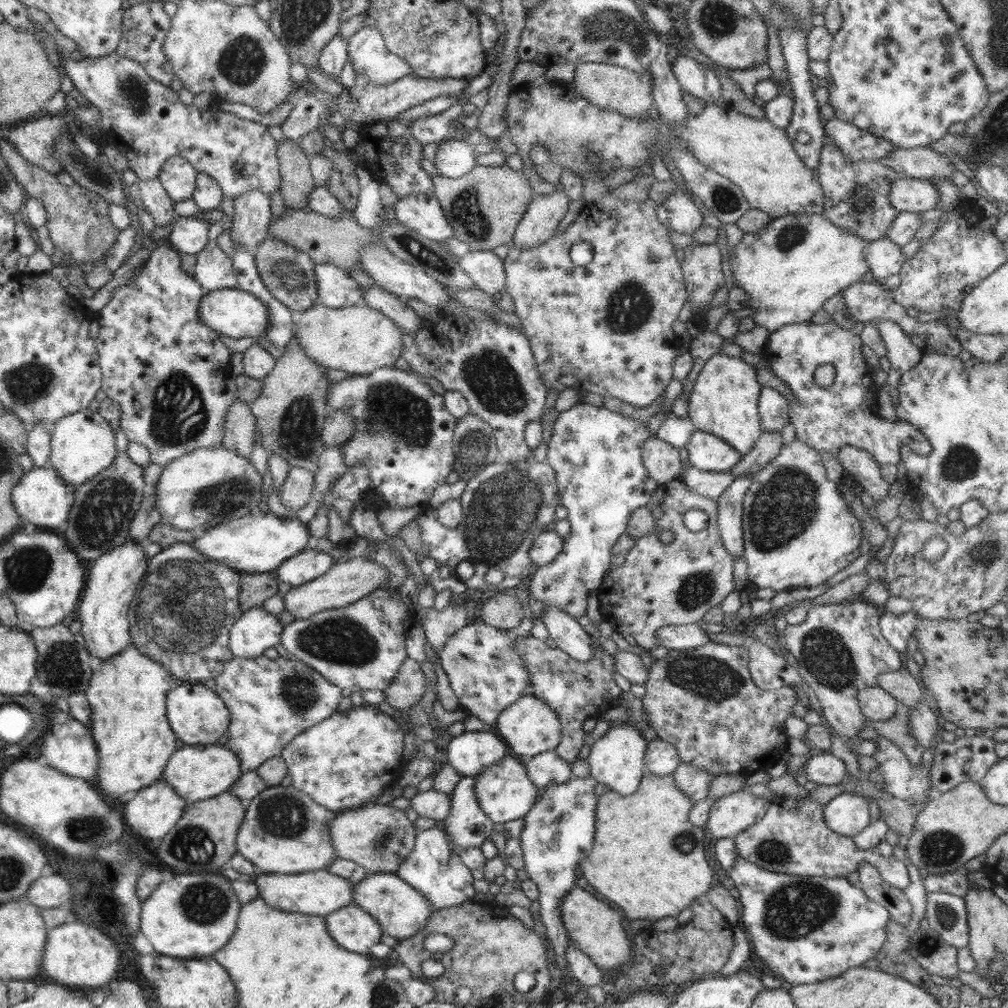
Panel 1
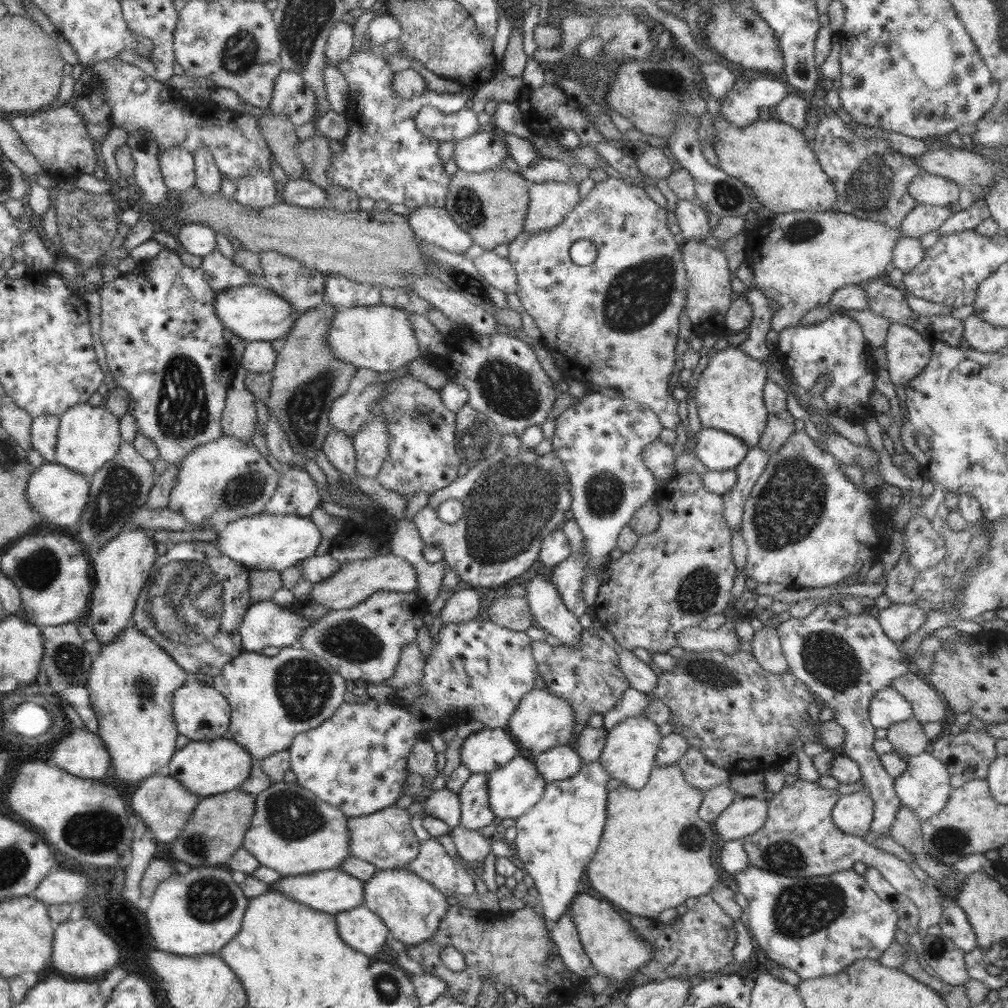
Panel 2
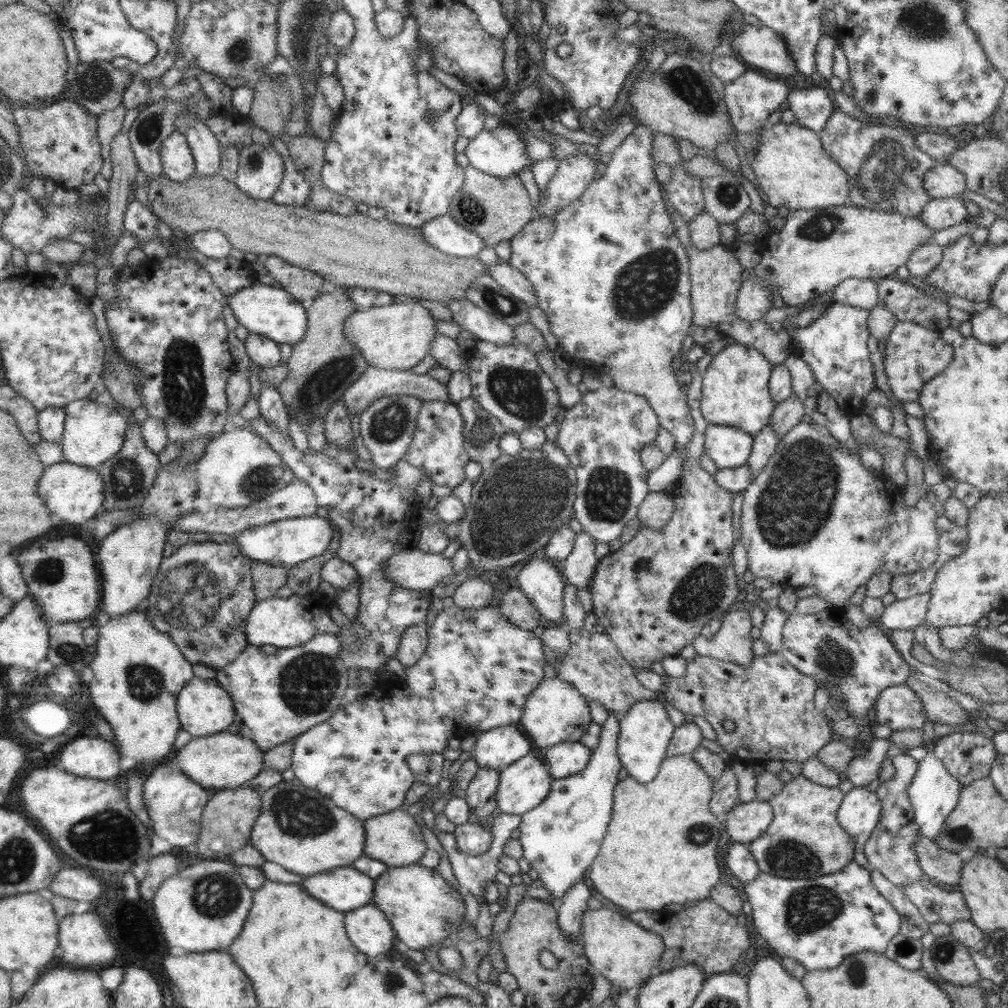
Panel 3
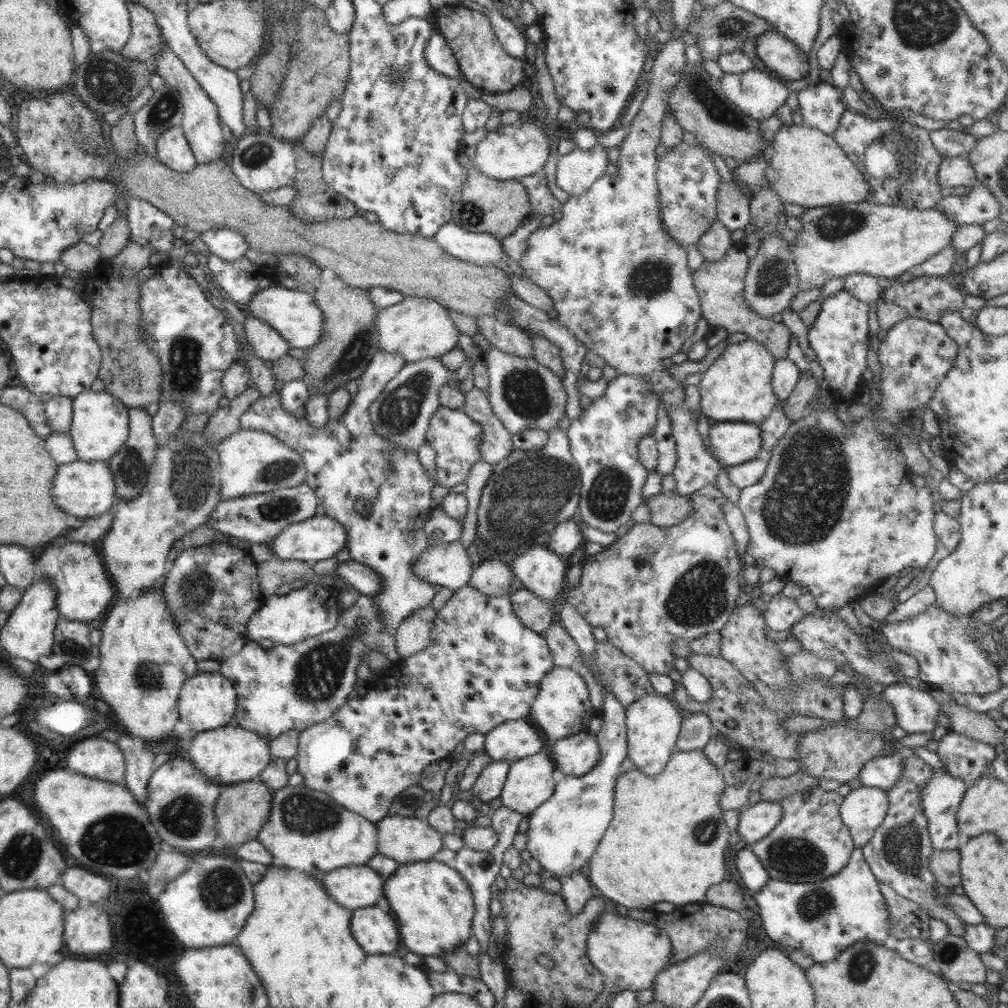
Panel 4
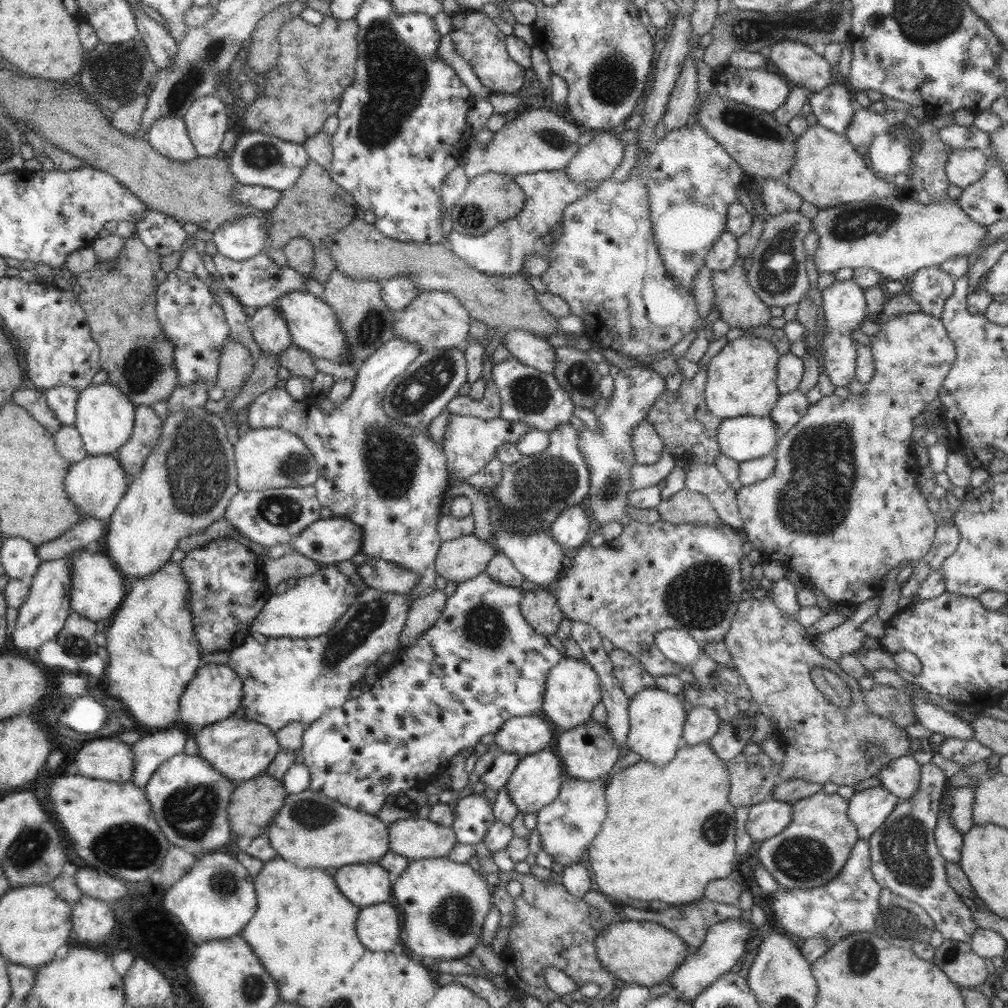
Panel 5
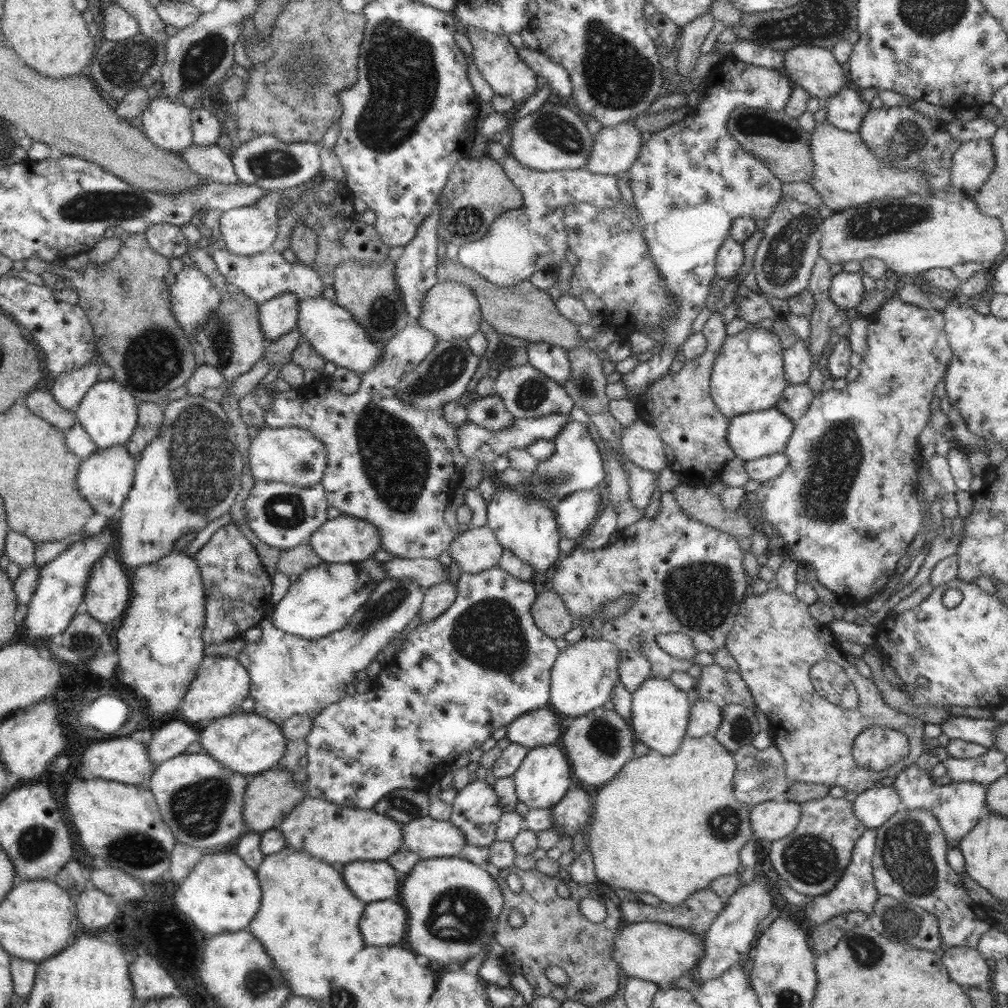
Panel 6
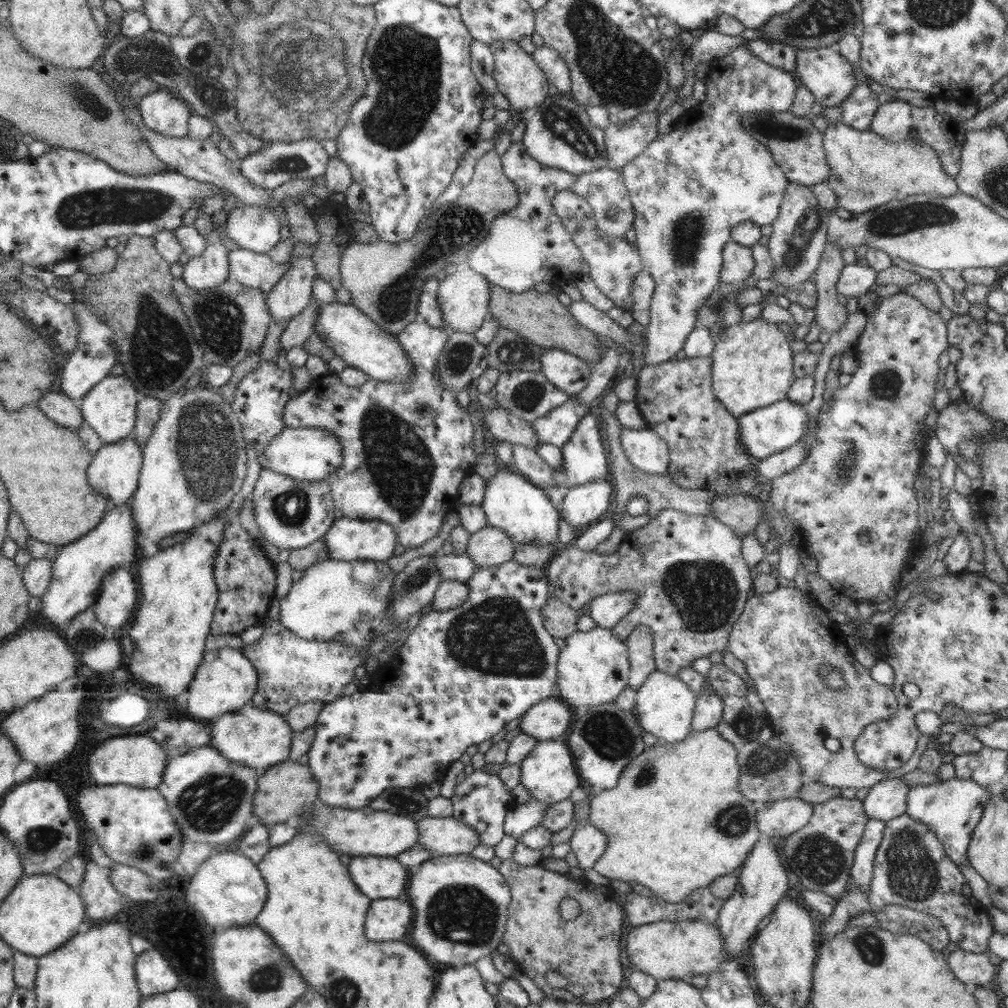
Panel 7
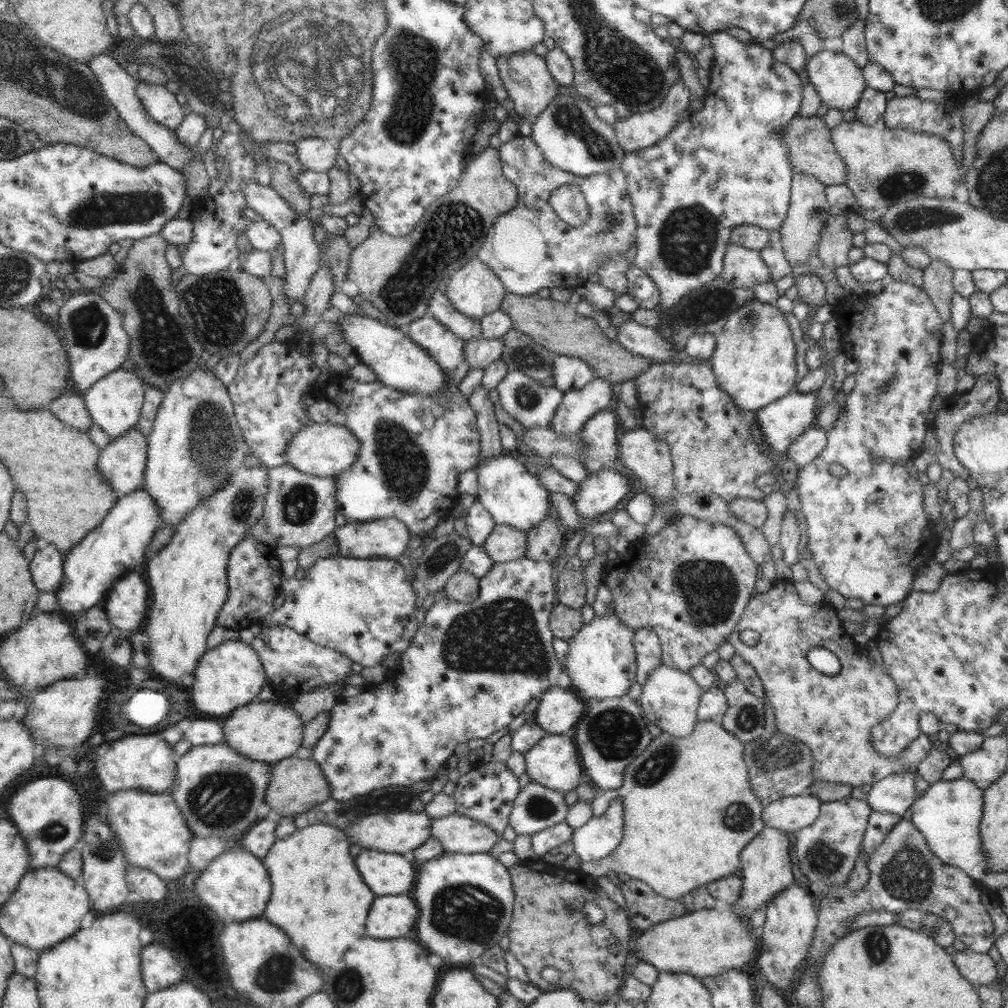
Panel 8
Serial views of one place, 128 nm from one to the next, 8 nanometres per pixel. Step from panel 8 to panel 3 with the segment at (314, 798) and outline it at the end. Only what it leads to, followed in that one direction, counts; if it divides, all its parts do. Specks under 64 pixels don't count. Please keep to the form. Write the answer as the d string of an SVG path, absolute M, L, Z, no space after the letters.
M238 787L232 790L212 792L209 802L204 805L201 818L201 831L196 839L197 857L202 860L215 860L218 856L209 849L209 844L214 838L224 838L222 855L230 855L240 850L249 842L254 821L261 813L261 793L250 787Z

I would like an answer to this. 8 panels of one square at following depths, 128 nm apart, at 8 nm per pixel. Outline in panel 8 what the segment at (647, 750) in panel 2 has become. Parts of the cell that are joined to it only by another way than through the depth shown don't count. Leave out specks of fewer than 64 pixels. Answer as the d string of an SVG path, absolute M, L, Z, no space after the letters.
M661 664L650 673L648 680L643 684L638 704L644 713L644 719L650 725L656 725L663 732L682 738L688 736L699 722L697 708L703 692L687 671Z

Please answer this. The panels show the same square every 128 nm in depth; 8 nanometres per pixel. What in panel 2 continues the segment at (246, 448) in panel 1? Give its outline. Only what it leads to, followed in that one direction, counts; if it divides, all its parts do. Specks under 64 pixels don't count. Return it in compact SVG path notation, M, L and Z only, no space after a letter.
M239 368L232 379L221 418L222 432L238 440L252 440L257 424L255 396L246 389L246 370Z

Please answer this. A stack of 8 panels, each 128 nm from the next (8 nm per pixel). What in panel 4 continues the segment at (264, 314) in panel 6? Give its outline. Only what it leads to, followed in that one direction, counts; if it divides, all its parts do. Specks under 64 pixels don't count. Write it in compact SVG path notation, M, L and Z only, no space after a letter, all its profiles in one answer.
M247 316L244 328L245 338L251 345L253 354L267 363L282 358L288 353L288 348L291 348L275 328L255 316Z

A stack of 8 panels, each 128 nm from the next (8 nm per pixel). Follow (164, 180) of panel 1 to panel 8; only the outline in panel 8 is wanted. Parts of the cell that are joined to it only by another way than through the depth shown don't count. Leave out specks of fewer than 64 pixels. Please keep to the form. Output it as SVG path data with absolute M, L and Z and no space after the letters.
M138 80L135 93L144 111L157 124L173 131L178 129L178 125L186 116L187 109L179 104L176 95L169 92L165 85Z

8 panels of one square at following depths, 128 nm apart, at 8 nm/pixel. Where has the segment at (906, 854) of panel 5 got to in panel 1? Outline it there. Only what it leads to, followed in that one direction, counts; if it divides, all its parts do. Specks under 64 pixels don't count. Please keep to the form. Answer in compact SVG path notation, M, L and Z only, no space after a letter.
M862 598L840 604L822 604L812 606L808 617L798 626L786 626L782 638L790 654L798 662L798 672L818 698L822 714L827 724L836 731L843 742L848 745L850 738L860 737L860 729L866 725L866 717L862 715L858 704L858 693L866 687L876 687L877 678L882 673L896 672L903 669L902 654L898 653L884 639L879 628L880 613L871 603Z

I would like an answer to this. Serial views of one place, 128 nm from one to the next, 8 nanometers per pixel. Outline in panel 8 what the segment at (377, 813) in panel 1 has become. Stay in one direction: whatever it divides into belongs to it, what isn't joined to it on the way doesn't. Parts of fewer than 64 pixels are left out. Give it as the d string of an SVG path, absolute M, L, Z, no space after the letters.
M455 812L431 820L431 838L435 838L444 851L474 854L488 852L502 835L479 820Z

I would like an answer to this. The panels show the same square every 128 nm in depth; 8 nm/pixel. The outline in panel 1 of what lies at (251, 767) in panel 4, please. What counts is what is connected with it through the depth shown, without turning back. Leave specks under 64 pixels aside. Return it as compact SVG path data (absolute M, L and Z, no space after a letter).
M192 744L174 751L165 766L162 779L189 804L228 792L242 773L239 758L225 746Z

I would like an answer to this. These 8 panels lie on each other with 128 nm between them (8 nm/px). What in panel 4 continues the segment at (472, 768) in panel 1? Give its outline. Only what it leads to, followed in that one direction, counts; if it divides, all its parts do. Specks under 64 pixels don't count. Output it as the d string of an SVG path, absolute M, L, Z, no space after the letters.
M514 720L485 734L484 750L494 760L515 761L543 751L545 738L530 720Z

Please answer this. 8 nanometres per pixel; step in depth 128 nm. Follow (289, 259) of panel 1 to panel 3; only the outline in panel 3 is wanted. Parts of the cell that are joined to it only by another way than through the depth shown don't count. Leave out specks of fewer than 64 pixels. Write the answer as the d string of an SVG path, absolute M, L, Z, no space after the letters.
M268 255L264 260L270 275L296 300L307 304L321 294L324 278L318 273L287 264L276 255Z

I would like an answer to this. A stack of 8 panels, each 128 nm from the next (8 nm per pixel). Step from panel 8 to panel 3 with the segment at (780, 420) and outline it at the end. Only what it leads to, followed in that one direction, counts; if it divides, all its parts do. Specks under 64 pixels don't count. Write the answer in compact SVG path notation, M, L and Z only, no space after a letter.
M709 424L705 429L705 453L718 469L747 464L752 452L753 437L741 428Z

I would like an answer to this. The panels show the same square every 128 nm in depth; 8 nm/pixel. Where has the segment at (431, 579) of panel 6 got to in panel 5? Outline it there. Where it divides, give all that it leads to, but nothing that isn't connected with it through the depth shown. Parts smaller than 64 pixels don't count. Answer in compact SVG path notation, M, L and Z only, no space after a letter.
M381 558L364 559L357 572L369 588L386 593L408 595L418 586L420 575Z

